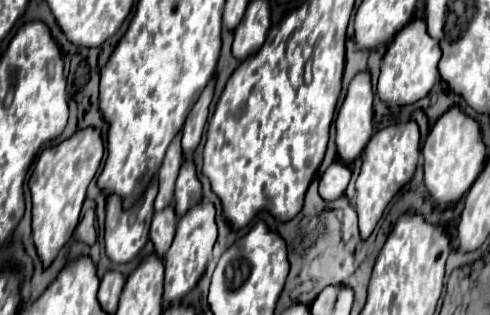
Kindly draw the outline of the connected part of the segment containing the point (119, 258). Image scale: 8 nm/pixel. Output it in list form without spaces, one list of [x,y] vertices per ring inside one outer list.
[[[152,179],[152,183],[142,193],[142,197],[130,209],[122,209],[120,197],[116,197],[116,195],[108,197],[104,243],[106,243],[106,255],[114,263],[128,263],[130,259],[134,259],[138,255],[138,251],[148,241],[148,229],[150,229],[150,221],[152,221],[152,213],[154,213],[152,203],[154,203],[154,197],[156,197],[156,189],[158,189],[158,183],[156,183],[156,179]]]

